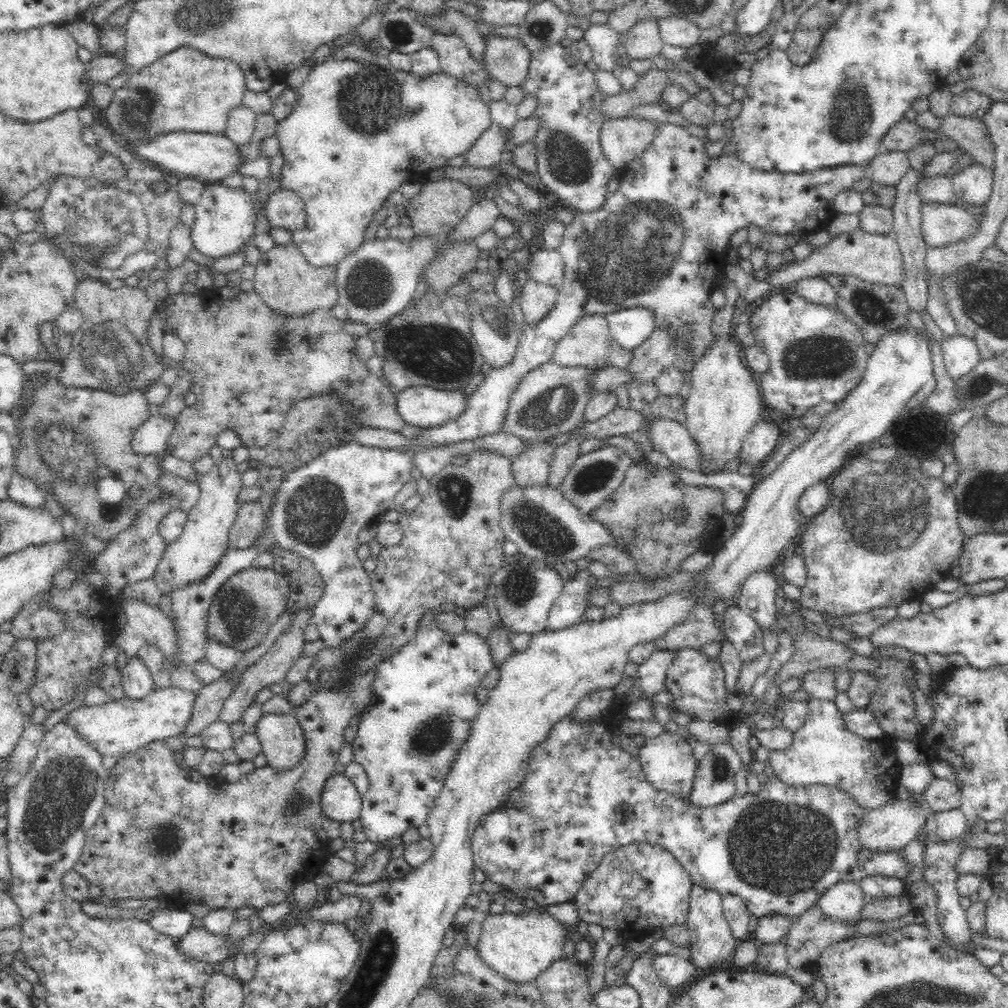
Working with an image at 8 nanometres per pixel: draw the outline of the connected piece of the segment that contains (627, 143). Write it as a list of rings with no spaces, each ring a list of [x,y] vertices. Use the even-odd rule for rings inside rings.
[[[635,116],[611,118],[602,128],[602,151],[614,169],[620,169],[641,156],[657,137],[662,124]]]

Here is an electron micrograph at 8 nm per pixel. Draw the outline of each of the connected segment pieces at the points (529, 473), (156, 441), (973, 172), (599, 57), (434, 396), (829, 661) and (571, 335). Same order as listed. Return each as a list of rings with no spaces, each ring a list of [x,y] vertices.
[[[524,440],[528,450],[511,461],[515,486],[545,486],[554,446],[545,440]]]
[[[160,415],[148,417],[132,435],[131,451],[138,456],[154,456],[164,452],[173,422],[174,418],[162,418]]]
[[[976,162],[964,166],[951,182],[959,201],[968,204],[984,204],[993,192],[993,174]]]
[[[607,23],[591,24],[583,30],[582,40],[590,46],[594,61],[600,69],[613,71],[613,57],[620,44],[620,34],[614,32]]]
[[[412,385],[396,394],[396,408],[408,425],[442,426],[464,414],[468,396],[463,391]]]
[[[778,611],[777,628],[787,630],[795,636],[795,654],[792,661],[786,664],[779,672],[772,683],[780,683],[790,679],[798,679],[806,672],[812,672],[816,668],[848,668],[850,661],[857,655],[854,649],[844,643],[834,640],[824,640],[818,635],[806,631],[802,627],[801,612],[790,617],[782,617]]]
[[[596,313],[583,316],[578,319],[576,324],[573,324],[570,332],[556,344],[556,350],[554,350],[550,361],[563,367],[590,368],[594,370],[611,367],[612,370],[620,371],[627,365],[630,357],[631,351],[618,345],[616,339],[610,335],[606,314]]]

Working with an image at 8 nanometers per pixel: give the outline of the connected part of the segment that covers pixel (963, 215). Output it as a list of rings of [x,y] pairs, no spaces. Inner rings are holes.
[[[922,203],[921,233],[924,245],[944,247],[967,239],[979,227],[972,215],[961,207],[942,203]]]

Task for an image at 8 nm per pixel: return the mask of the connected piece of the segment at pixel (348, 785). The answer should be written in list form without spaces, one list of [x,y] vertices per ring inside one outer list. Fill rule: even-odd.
[[[335,771],[324,784],[320,802],[325,818],[351,823],[360,816],[363,796],[350,777]]]

